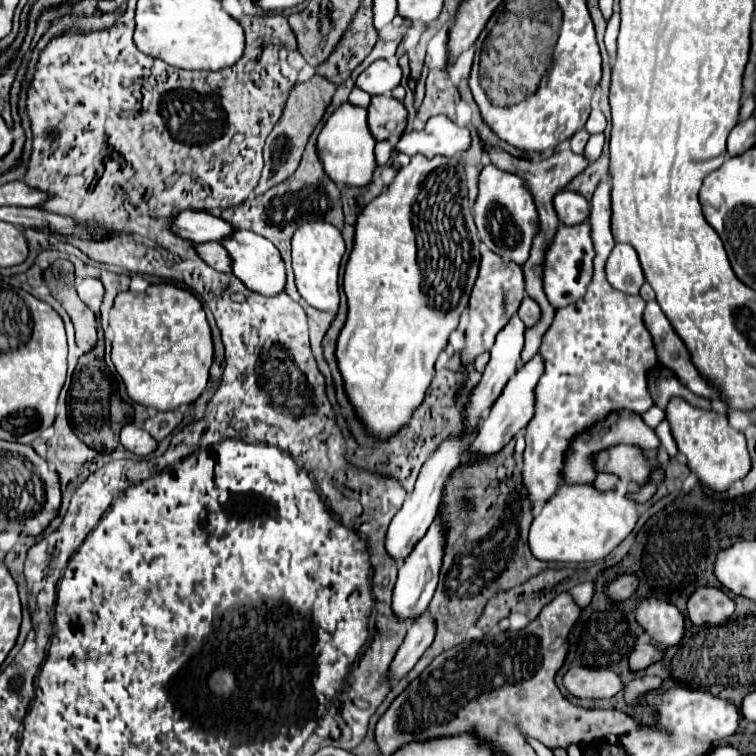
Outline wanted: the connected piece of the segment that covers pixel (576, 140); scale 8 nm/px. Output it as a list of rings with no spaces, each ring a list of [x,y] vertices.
[[[580,128],[580,130],[570,138],[572,150],[574,150],[576,154],[582,154],[582,152],[584,152],[584,146],[586,146],[586,142],[588,142],[588,138],[590,138],[590,134],[588,134],[584,128]]]

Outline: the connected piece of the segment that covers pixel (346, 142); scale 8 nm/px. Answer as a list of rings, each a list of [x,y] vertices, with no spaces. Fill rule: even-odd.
[[[344,104],[340,106],[326,122],[326,126],[322,128],[320,136],[318,136],[318,156],[324,164],[326,174],[338,184],[346,184],[346,186],[368,186],[372,182],[374,170],[376,170],[376,156],[374,156],[374,146],[376,140],[368,128],[366,122],[366,110],[364,108],[356,108],[352,104]]]

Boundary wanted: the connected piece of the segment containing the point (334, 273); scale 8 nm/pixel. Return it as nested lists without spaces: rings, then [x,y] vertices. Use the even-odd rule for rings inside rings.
[[[322,220],[306,222],[298,226],[292,236],[292,268],[296,274],[298,292],[310,306],[318,310],[326,310],[328,306],[336,308],[340,302],[338,296],[338,270],[342,260],[340,250],[344,250],[344,238],[340,230]],[[326,250],[336,250],[336,252],[330,252],[330,256],[326,258]]]

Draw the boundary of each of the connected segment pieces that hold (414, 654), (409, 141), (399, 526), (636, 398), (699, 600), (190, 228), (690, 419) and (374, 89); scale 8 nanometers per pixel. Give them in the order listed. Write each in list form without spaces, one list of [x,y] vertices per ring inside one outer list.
[[[424,614],[418,620],[414,620],[408,626],[406,638],[402,642],[402,646],[398,648],[390,668],[388,668],[388,680],[390,684],[396,684],[398,680],[402,680],[416,664],[416,660],[426,652],[426,648],[432,644],[434,640],[434,620]]]
[[[432,116],[426,122],[426,128],[420,132],[408,132],[396,142],[396,152],[408,156],[424,154],[428,158],[446,156],[452,158],[470,148],[470,130],[460,128],[446,116]]]
[[[450,438],[446,442],[442,442],[438,446],[438,450],[430,456],[430,460],[422,466],[420,476],[416,480],[416,488],[412,494],[408,494],[408,498],[404,500],[404,506],[400,508],[400,512],[392,518],[388,534],[386,534],[386,552],[390,554],[390,558],[394,558],[396,562],[406,560],[406,556],[410,556],[410,552],[414,550],[414,544],[426,534],[426,528],[430,528],[430,524],[434,522],[434,516],[438,512],[438,504],[440,504],[440,494],[442,494],[442,486],[448,478],[448,474],[458,466],[462,450],[466,448],[468,440],[458,440],[458,438]]]
[[[604,176],[592,196],[592,214],[588,220],[596,248],[594,278],[582,300],[556,310],[554,322],[540,346],[546,370],[536,386],[536,414],[524,430],[526,450],[522,464],[522,484],[532,506],[550,500],[558,490],[564,454],[574,434],[596,424],[612,410],[628,408],[644,414],[654,404],[646,382],[646,372],[656,366],[652,336],[642,322],[646,302],[640,296],[618,292],[606,280],[604,272],[604,264],[614,248],[610,214],[610,176]]]
[[[700,588],[688,600],[688,618],[696,626],[718,626],[734,614],[734,602],[718,588]]]
[[[186,210],[176,216],[174,232],[178,232],[178,236],[198,242],[198,244],[210,242],[210,240],[222,242],[236,232],[236,226],[218,218],[218,216],[212,216],[208,212]]]
[[[672,398],[666,406],[666,420],[672,428],[672,436],[678,444],[678,450],[688,458],[690,470],[704,486],[716,492],[724,492],[730,488],[732,482],[742,480],[748,474],[750,456],[746,450],[746,438],[742,432],[734,430],[728,424],[726,414],[694,408],[682,398]]]
[[[376,60],[356,78],[356,88],[368,92],[370,96],[390,96],[392,90],[400,84],[400,78],[400,66],[388,64],[386,60]]]

